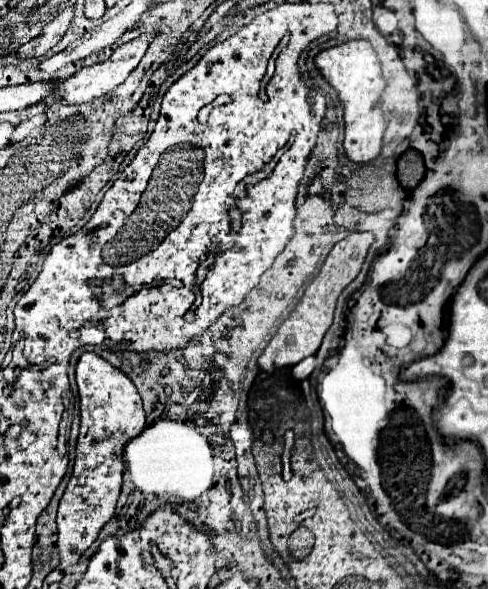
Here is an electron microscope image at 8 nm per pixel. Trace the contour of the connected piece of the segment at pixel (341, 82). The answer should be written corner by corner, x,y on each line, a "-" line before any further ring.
353,39
341,45
335,45
331,49
321,51
315,57
315,63
321,71
321,75
335,87
339,93
339,99
345,109
345,153
355,163
369,163
381,153
383,145
383,133
385,133
385,117
379,107
379,97
383,89
387,87
379,57
373,49
373,45
365,39

